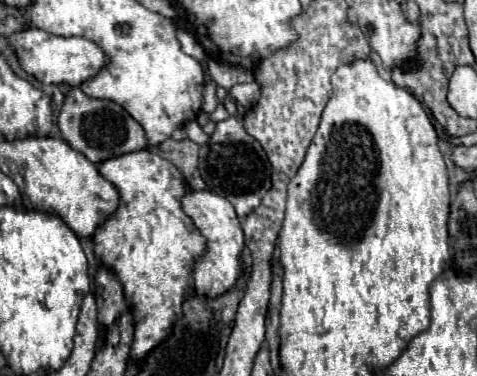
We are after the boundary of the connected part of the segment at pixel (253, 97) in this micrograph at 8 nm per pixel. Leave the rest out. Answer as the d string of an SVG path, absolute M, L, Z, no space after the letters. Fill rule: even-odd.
M257 82L237 84L237 86L233 86L233 88L227 92L227 96L229 96L233 102L237 102L239 106L251 108L251 106L257 102L257 98L261 96L261 88L259 88Z

